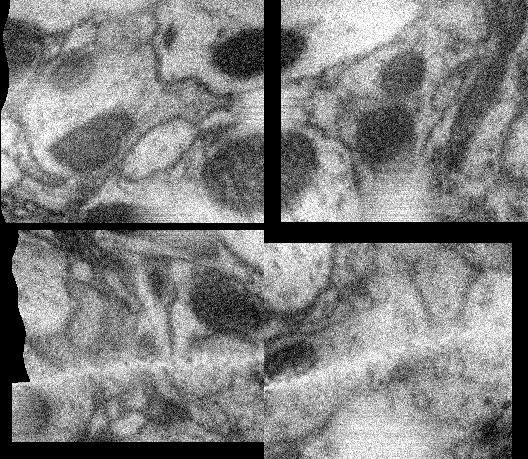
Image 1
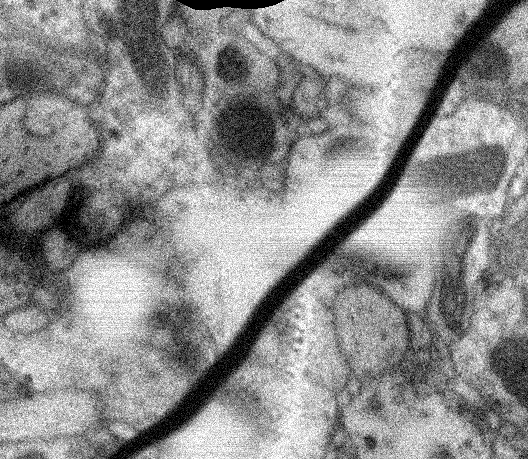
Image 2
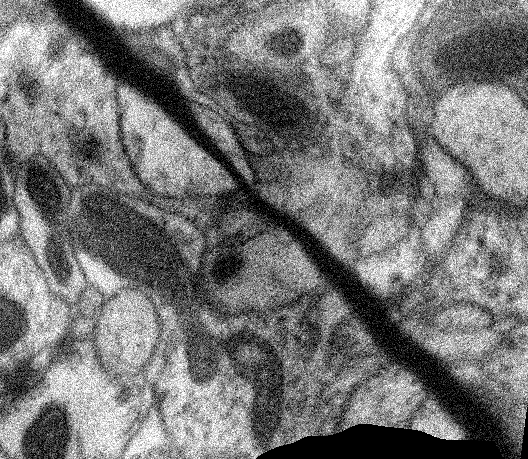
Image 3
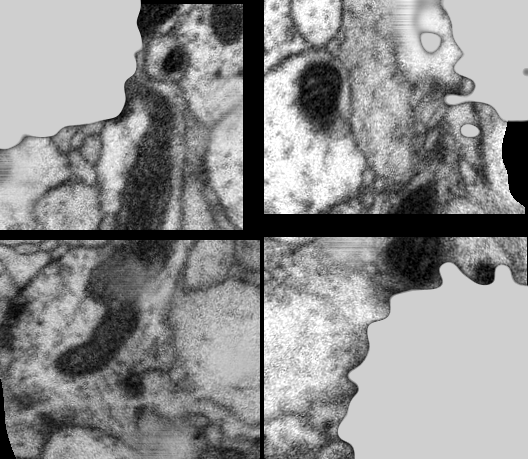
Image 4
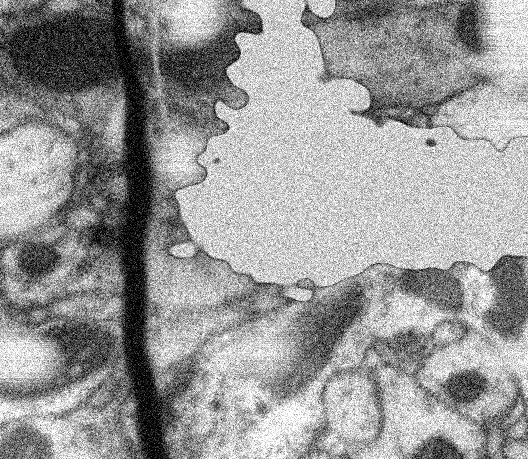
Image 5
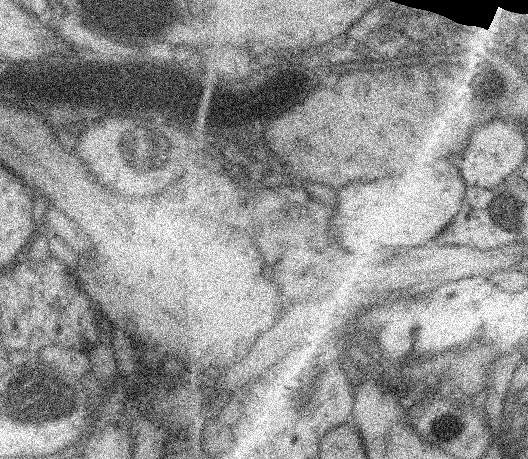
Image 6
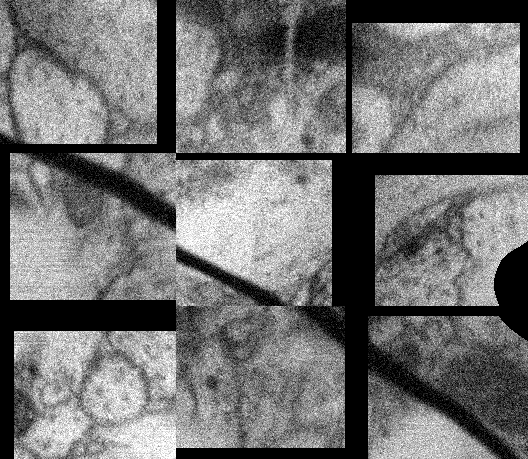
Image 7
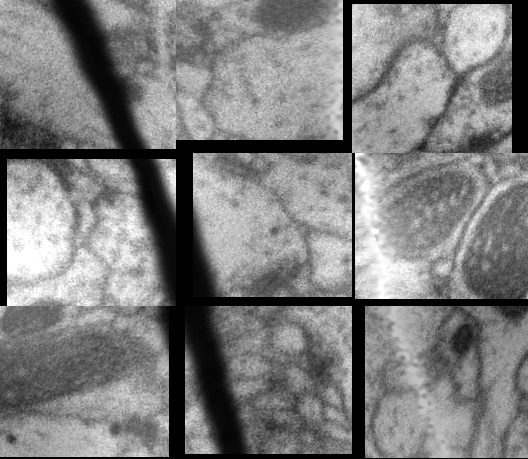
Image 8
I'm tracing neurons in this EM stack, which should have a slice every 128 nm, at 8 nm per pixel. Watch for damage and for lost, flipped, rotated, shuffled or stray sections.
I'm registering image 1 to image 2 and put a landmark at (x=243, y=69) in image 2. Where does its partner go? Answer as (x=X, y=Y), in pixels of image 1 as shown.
(x=393, y=71)

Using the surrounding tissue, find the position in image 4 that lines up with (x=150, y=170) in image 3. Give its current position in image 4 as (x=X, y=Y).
(x=214, y=156)

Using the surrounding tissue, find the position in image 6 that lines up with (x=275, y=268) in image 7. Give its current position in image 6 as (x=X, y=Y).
(x=167, y=317)

